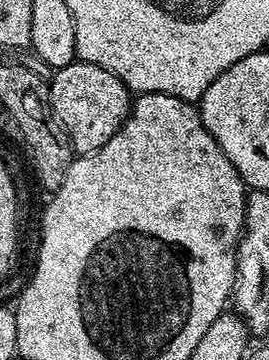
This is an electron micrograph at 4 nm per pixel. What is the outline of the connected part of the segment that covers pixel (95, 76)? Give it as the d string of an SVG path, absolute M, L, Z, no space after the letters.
M76 61L58 68L50 76L51 113L71 138L71 150L76 156L92 155L109 137L113 137L127 120L133 102L132 92L109 69Z

